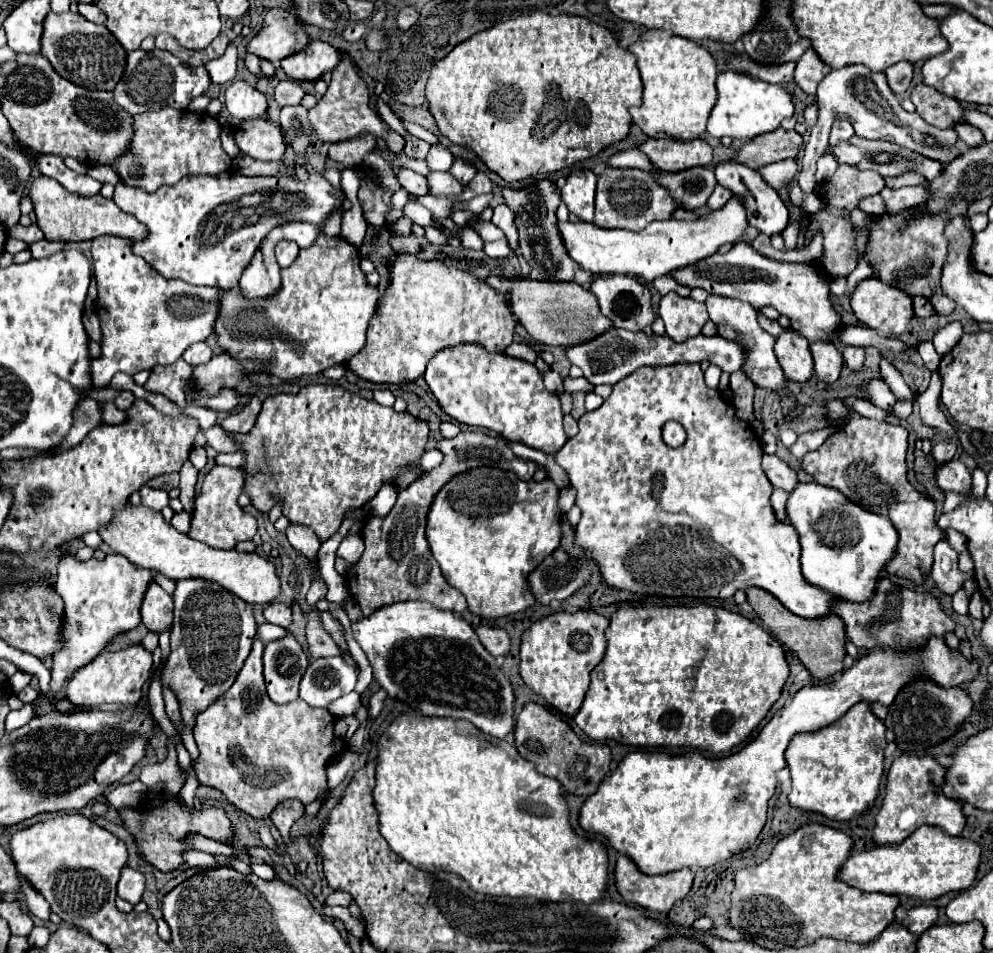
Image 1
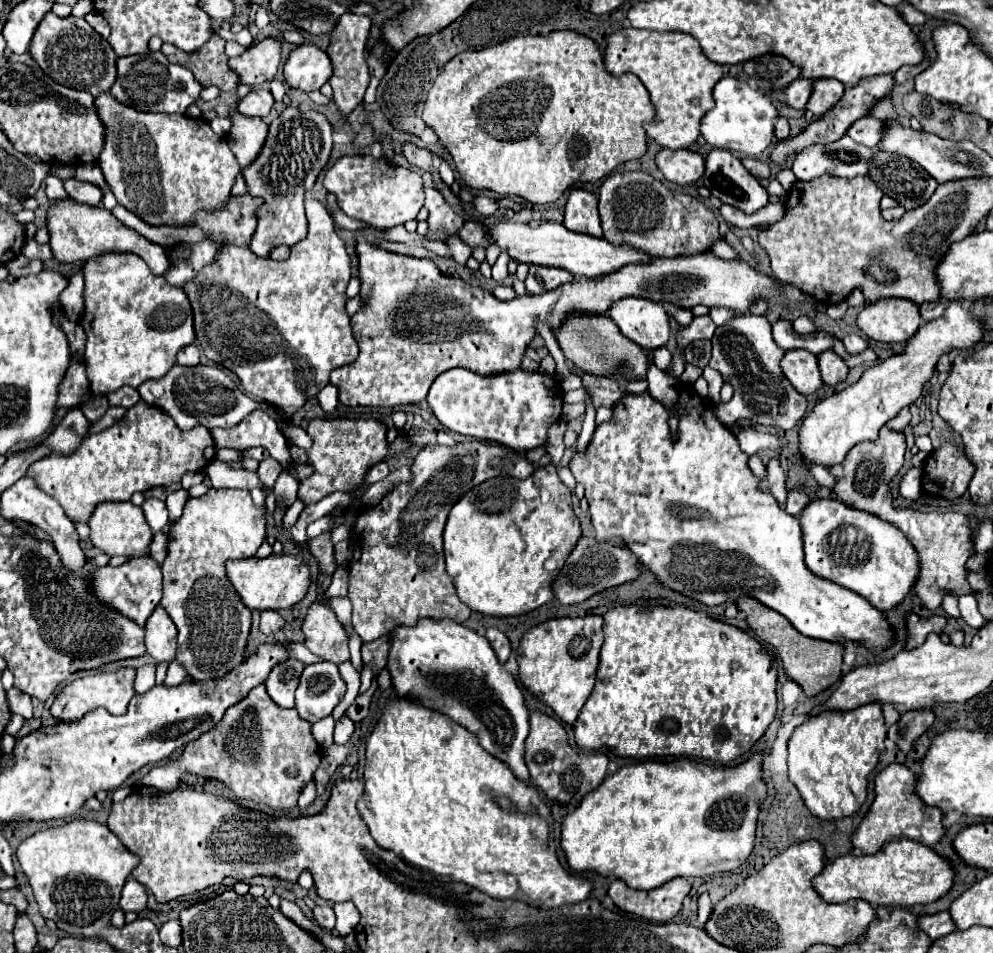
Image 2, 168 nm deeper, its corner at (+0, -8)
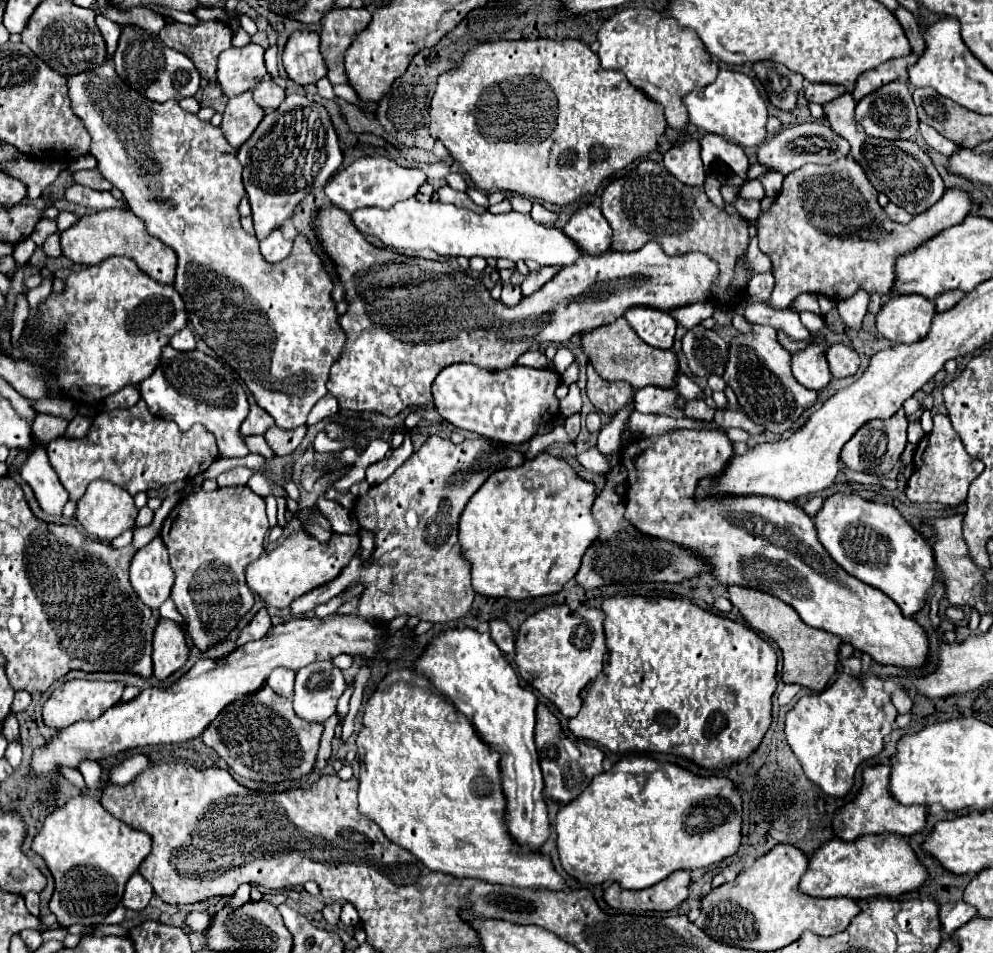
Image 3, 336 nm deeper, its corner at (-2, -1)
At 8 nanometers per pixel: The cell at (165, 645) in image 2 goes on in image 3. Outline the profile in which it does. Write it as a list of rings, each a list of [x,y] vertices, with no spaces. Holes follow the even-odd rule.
[[[159,619],[153,637],[153,667],[155,677],[165,681],[171,673],[175,673],[189,657],[189,647],[185,643],[185,635],[181,627],[169,619]]]

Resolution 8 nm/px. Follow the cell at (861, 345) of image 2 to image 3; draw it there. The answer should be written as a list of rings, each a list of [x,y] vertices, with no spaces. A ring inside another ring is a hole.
[[[859,289],[859,293],[847,297],[847,299],[841,299],[837,303],[837,309],[839,309],[839,315],[843,319],[845,325],[849,325],[851,329],[859,329],[861,327],[861,321],[867,313],[867,307],[869,307],[869,293]]]

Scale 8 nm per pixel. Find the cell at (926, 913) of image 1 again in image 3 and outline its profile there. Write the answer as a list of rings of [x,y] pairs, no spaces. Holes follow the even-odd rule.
[[[963,901],[961,903],[943,903],[941,911],[939,911],[939,919],[941,919],[945,935],[951,935],[953,931],[957,931],[961,925],[971,921],[973,917],[977,917],[977,909]]]

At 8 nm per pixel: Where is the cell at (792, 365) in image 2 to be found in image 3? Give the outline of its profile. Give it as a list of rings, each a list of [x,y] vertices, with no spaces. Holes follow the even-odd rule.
[[[811,345],[805,351],[795,353],[791,359],[791,369],[795,379],[803,387],[815,389],[815,391],[827,387],[829,381],[833,379],[825,359],[825,351],[819,345]]]

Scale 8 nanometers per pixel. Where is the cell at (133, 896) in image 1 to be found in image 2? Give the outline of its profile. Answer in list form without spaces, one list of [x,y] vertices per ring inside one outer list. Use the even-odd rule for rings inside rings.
[[[127,878],[123,886],[121,908],[123,912],[141,912],[147,908],[147,888],[139,884],[135,878]]]

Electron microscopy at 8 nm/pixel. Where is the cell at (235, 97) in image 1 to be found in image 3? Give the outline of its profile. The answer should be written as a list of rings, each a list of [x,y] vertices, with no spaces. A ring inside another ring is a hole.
[[[263,77],[259,81],[259,85],[253,91],[255,95],[255,103],[261,105],[263,109],[275,109],[285,101],[285,89],[279,87],[271,77]]]

